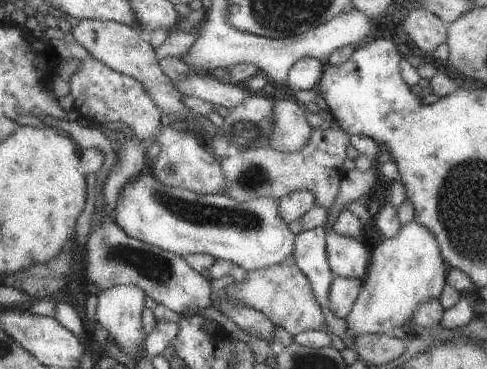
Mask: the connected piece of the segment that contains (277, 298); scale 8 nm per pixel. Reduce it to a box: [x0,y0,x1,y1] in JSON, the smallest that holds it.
[226,265,346,351]

